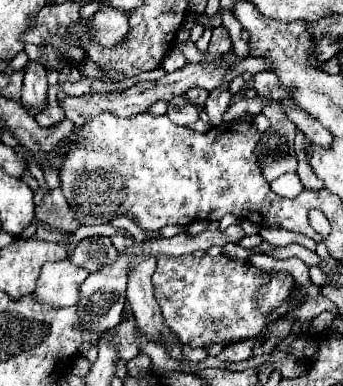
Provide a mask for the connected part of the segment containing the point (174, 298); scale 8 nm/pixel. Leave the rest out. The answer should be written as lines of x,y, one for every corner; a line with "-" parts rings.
223,254
219,256
181,256
181,258
157,258
157,268
153,274
155,300
161,306
165,322
181,342
191,348
205,348
207,344
233,344
247,338
257,338
261,330
287,314
295,300
305,298
307,286
295,284
289,298
275,308
275,312
263,314
257,304
257,290
261,290
271,278
273,270
265,272
245,260
233,260

